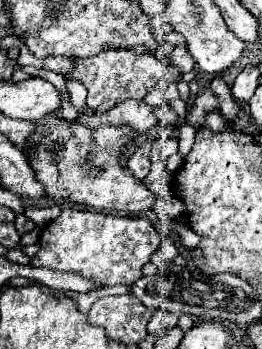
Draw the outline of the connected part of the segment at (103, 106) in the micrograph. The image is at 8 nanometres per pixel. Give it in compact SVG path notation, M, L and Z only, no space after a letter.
M106 50L90 58L76 58L72 70L68 70L64 78L78 80L88 90L86 104L82 110L78 110L82 116L82 112L90 112L90 114L108 112L110 108L114 108L124 100L143 99L156 86L162 74L164 74L164 64L156 56L150 54L140 56L128 50Z

